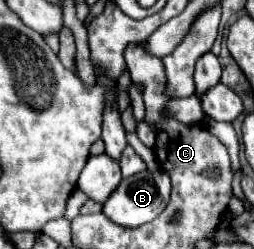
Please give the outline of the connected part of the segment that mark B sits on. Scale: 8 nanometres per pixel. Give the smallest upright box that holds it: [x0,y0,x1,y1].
[103,170,171,226]

